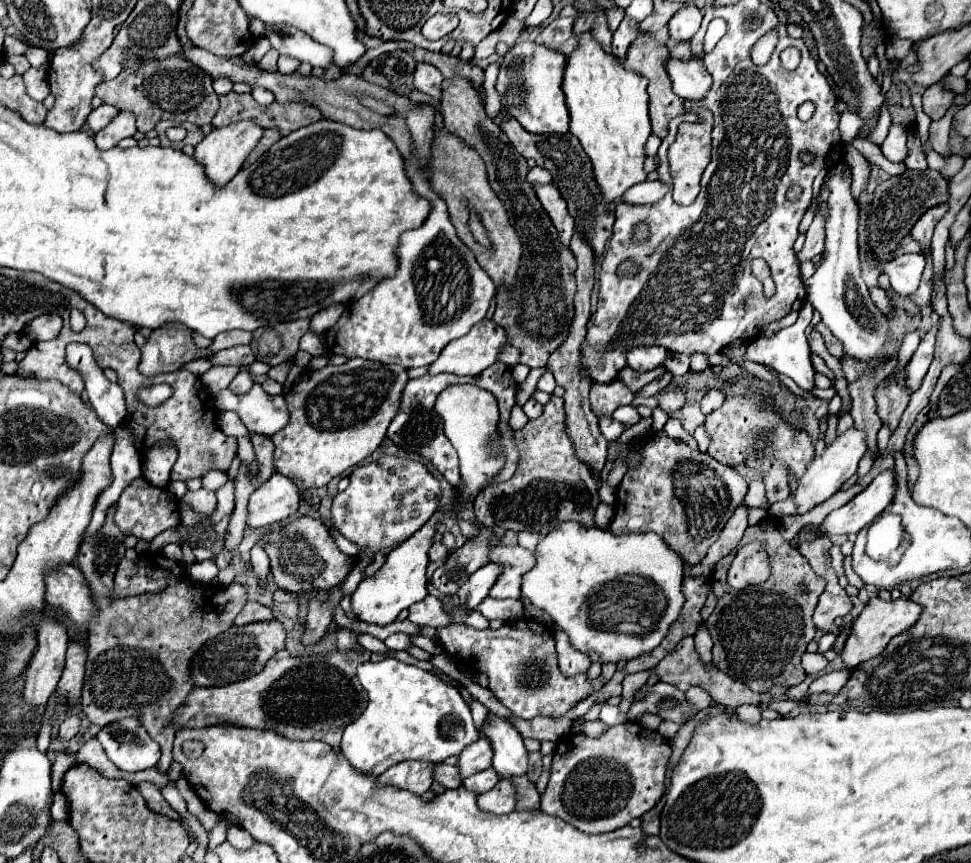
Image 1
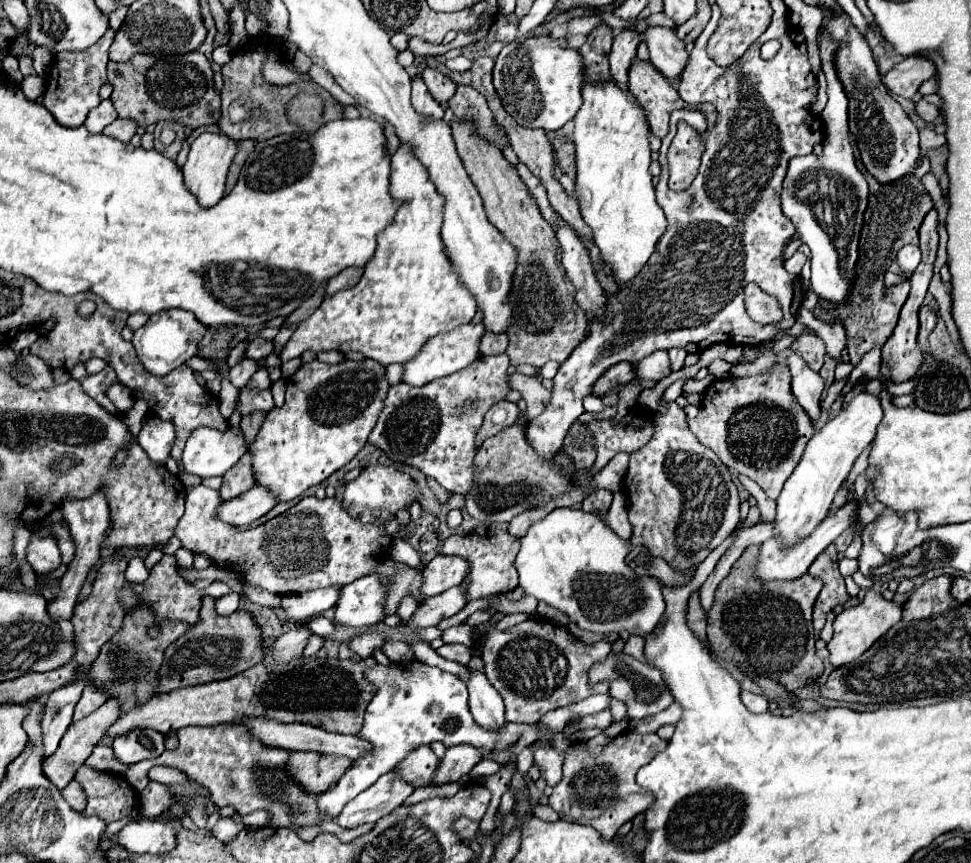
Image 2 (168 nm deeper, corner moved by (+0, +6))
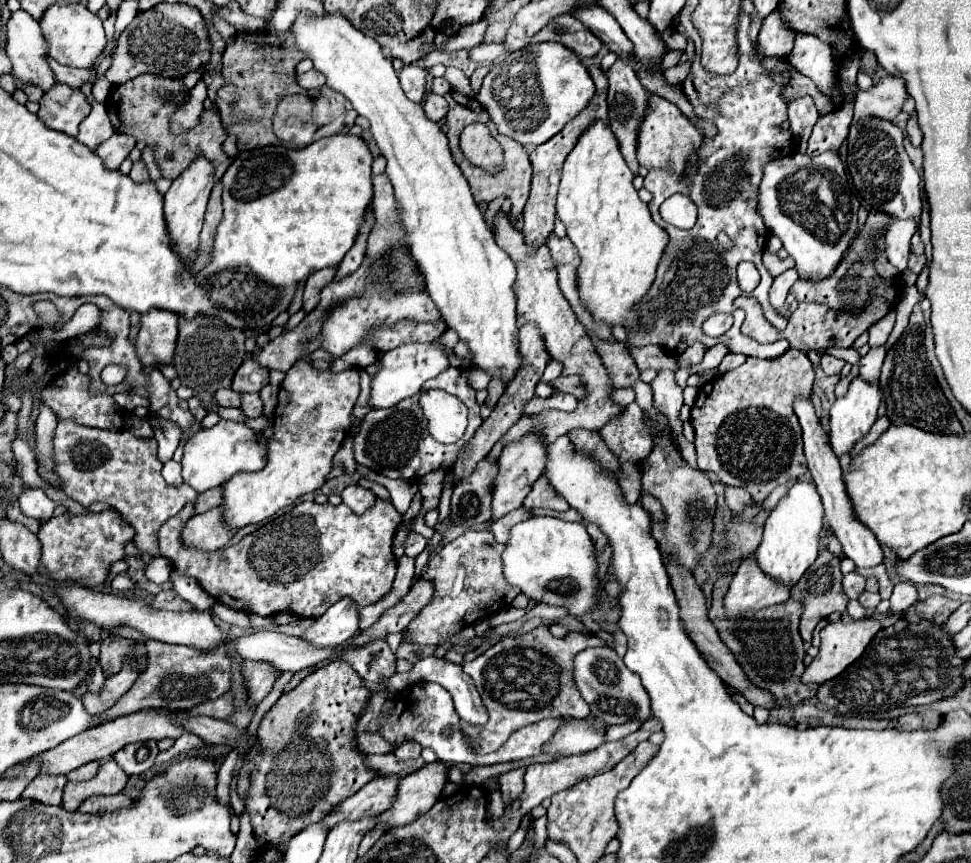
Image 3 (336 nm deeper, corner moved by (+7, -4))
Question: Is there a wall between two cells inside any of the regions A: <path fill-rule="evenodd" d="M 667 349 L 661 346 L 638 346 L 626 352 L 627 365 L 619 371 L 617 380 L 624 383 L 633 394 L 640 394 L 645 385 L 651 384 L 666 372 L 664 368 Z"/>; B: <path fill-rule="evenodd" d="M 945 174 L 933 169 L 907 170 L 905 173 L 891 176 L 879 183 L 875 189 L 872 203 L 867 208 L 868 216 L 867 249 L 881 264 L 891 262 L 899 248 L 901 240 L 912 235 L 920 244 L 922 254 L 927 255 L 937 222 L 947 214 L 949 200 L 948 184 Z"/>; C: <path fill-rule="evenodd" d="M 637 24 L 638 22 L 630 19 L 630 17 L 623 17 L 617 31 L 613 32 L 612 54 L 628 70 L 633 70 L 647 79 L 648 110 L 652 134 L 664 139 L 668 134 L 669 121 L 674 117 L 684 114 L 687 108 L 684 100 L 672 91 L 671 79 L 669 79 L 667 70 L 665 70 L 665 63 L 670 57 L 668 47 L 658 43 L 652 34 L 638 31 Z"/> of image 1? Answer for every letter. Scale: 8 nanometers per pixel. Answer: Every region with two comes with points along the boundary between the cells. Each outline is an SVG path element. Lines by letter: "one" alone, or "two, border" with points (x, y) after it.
A: two, border (627, 365), (637, 372), (644, 372), (656, 366), (663, 366)
B: two, border (945, 204), (942, 203), (928, 209), (917, 220), (910, 233)
C: two, border (639, 31), (630, 43), (622, 61)

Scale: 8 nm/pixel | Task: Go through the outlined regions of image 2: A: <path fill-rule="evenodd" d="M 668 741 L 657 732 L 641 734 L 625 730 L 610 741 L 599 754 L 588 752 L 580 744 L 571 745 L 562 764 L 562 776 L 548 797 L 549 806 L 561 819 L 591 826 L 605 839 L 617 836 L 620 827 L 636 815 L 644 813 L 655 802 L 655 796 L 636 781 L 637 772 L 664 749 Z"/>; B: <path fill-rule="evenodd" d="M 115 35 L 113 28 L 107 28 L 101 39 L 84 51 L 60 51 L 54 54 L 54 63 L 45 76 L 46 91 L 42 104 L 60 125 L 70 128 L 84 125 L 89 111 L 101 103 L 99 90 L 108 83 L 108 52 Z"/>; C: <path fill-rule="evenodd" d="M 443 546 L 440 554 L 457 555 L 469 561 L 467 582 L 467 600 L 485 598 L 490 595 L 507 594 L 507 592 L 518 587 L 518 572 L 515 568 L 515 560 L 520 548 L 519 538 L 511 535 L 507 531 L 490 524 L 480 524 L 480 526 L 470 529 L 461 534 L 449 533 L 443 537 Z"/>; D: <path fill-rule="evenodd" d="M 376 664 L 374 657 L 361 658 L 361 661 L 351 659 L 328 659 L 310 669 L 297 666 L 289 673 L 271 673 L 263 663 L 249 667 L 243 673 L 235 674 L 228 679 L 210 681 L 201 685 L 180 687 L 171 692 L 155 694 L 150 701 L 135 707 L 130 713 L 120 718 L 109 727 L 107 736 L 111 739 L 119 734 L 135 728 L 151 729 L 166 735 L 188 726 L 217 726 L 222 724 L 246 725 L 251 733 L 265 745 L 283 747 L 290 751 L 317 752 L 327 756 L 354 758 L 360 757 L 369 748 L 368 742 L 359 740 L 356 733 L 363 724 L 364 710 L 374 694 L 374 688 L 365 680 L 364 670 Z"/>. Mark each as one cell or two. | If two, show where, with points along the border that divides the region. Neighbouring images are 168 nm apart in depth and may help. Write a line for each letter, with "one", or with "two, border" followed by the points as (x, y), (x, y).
A: one
B: one
C: one
D: two, border (240, 722), (262, 717), (355, 735)

